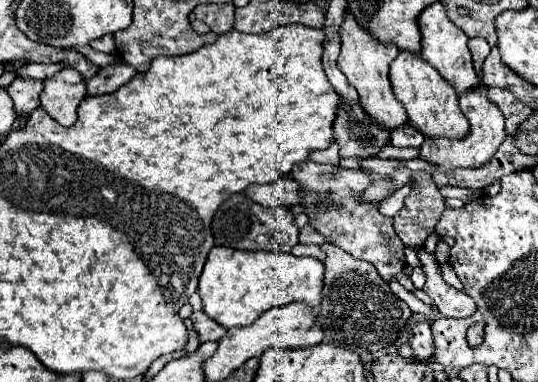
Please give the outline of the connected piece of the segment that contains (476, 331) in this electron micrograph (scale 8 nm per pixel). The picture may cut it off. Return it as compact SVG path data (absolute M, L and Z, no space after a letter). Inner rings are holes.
M474 324L468 328L468 344L470 346L480 346L484 338L484 324Z

